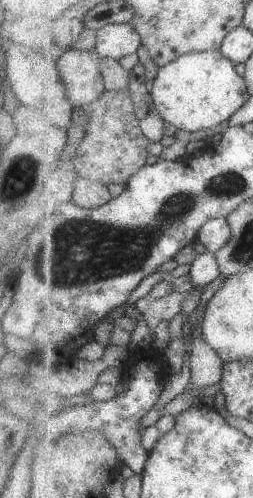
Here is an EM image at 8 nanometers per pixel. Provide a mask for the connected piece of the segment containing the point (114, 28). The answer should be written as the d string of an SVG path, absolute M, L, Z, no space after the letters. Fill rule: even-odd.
M111 23L96 30L97 52L101 56L119 60L135 53L142 44L142 36L132 23Z

